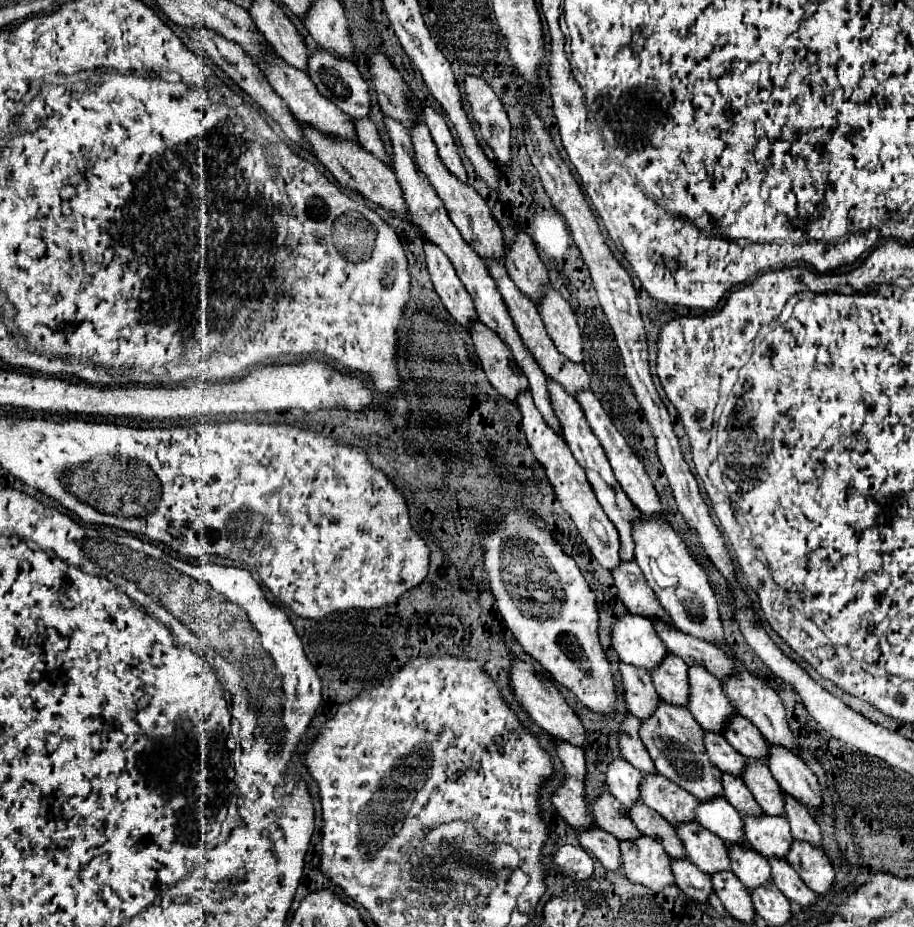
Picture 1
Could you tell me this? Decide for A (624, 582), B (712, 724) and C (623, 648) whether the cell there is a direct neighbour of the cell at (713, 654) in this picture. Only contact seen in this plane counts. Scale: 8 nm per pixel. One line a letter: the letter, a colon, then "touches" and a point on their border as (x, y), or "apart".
A: touches (660, 618)
B: touches (707, 670)
C: touches (657, 635)

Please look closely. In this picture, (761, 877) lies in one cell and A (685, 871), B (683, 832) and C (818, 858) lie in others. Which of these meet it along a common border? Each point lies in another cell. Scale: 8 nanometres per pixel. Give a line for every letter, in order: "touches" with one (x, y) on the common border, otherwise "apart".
A: apart
B: touches (728, 856)
C: apart

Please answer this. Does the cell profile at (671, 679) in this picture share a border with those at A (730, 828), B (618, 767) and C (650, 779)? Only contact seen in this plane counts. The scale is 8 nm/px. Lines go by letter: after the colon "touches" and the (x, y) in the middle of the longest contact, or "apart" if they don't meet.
A: apart
B: apart
C: apart

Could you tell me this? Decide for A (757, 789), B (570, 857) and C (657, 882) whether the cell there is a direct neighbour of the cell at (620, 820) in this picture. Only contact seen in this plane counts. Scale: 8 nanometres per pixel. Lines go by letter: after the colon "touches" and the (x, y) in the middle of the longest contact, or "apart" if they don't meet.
A: apart
B: apart
C: touches (630, 839)

